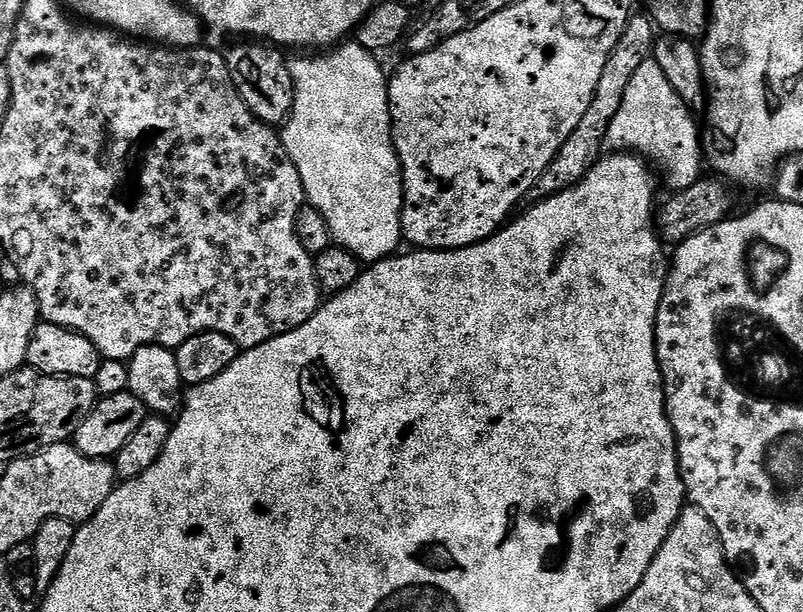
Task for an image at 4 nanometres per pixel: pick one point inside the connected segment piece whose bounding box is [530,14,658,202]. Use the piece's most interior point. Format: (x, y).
(580, 152)

